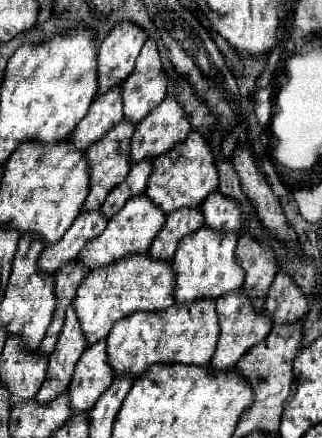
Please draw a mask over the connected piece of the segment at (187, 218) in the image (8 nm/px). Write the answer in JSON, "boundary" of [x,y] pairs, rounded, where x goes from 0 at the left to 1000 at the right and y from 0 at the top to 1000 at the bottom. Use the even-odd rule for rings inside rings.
{"boundary":[[[609,473],[609,482],[540,482],[534,491],[516,495],[503,527],[478,541],[472,564],[460,573],[466,587],[503,591],[503,596],[534,596],[559,546],[615,527],[627,514],[634,514],[634,500],[621,500],[615,473]]]}

